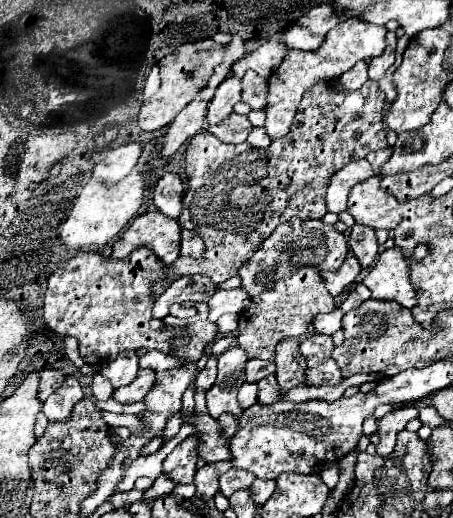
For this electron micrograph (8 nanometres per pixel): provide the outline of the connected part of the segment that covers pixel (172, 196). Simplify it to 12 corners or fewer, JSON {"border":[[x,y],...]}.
{"border":[[165,173],[153,187],[157,209],[177,219],[183,181]]}

